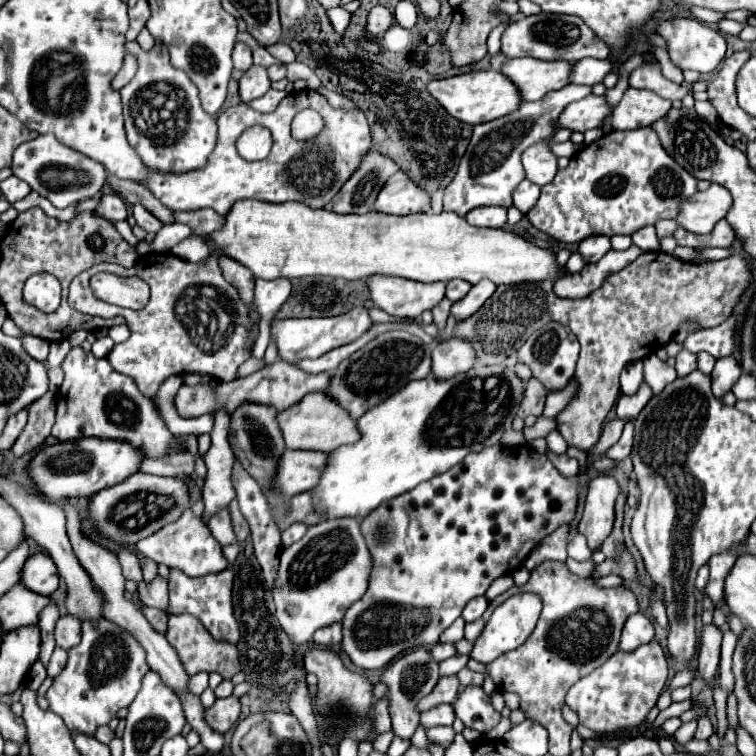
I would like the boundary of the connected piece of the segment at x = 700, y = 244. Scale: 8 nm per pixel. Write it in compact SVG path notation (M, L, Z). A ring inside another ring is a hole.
M727 220L717 222L715 228L709 234L693 234L693 232L683 230L683 228L677 228L673 236L675 236L679 246L691 246L691 248L697 248L697 250L703 250L703 248L729 248L733 238L735 238L733 230L727 224Z

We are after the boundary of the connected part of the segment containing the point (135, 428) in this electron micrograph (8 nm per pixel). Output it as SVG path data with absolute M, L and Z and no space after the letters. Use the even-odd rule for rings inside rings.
M71 348L61 368L65 372L65 380L55 396L57 416L51 432L59 442L77 440L83 436L125 438L143 448L151 458L171 454L167 448L173 444L175 436L165 428L155 402L139 392L133 378L113 372L107 358L95 358L91 352L83 352L81 348Z

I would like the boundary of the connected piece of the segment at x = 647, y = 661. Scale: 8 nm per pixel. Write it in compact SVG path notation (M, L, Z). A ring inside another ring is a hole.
M653 640L633 652L615 652L605 664L593 670L589 676L577 680L567 696L565 704L579 716L579 724L601 732L617 732L641 724L647 712L655 706L657 698L667 684L667 658L659 642Z

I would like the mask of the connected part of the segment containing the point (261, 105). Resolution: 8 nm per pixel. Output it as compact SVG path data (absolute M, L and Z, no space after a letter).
M271 88L265 96L261 96L261 98L257 98L257 100L251 100L249 106L251 106L253 110L257 110L257 112L273 112L273 110L277 108L277 104L285 98L285 94L287 94L287 92L277 92L277 90Z

